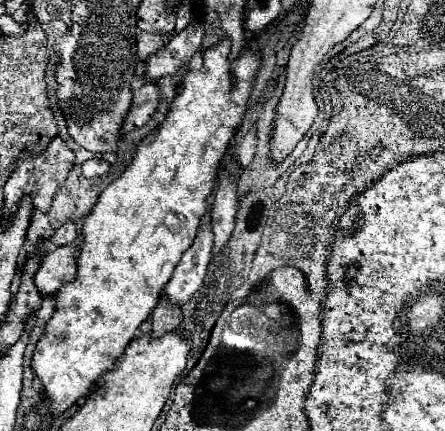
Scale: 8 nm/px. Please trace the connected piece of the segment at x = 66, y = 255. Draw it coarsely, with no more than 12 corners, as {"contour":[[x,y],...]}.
{"contour":[[70,243],[46,253],[34,277],[40,293],[54,295],[76,277]]}

